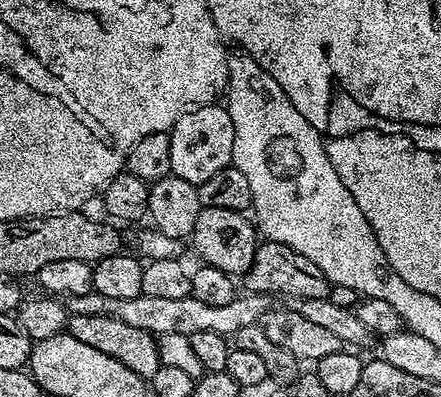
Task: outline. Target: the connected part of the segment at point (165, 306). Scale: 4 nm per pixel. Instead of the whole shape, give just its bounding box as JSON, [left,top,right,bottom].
[66,292,273,336]

